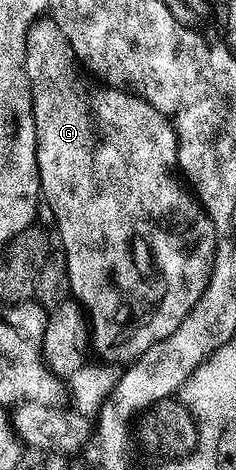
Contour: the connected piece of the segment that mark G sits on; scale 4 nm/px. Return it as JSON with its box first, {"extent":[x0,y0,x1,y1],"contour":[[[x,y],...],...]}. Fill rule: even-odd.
{"extent":[25,18,215,365],"contour":[[[40,18],[28,30],[25,70],[29,78],[31,101],[33,102],[39,191],[45,201],[45,208],[51,211],[51,216],[55,219],[55,228],[59,231],[60,242],[63,243],[61,256],[67,261],[67,277],[71,287],[71,296],[78,301],[82,311],[88,317],[91,315],[91,340],[95,343],[96,354],[103,360],[112,360],[115,364],[120,363],[119,365],[124,362],[134,362],[138,356],[145,354],[145,350],[149,350],[157,342],[161,342],[161,338],[169,338],[169,334],[173,334],[173,330],[177,330],[177,326],[181,326],[181,318],[185,318],[185,314],[189,314],[189,310],[193,310],[197,298],[201,298],[201,294],[209,282],[209,274],[215,257],[215,231],[211,225],[211,219],[204,212],[202,204],[191,200],[190,191],[184,187],[177,175],[179,143],[174,137],[174,130],[170,122],[161,118],[155,108],[148,106],[146,100],[140,100],[130,94],[126,100],[115,100],[115,96],[111,96],[114,88],[110,92],[95,92],[95,88],[87,88],[87,84],[83,84],[83,80],[79,80],[79,72],[75,72],[75,64],[71,64],[69,38],[65,38],[65,34],[61,34],[55,20]]]}

